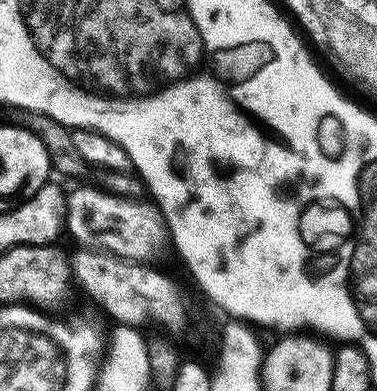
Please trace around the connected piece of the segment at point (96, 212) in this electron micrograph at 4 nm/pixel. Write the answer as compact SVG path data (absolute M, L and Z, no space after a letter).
M82 186L79 190L70 190L66 199L66 224L65 229L70 230L72 237L78 241L82 248L90 247L96 250L113 254L116 258L124 258L127 262L141 262L143 264L157 263L157 258L165 252L166 246L171 245L170 235L166 229L166 221L153 201L145 200L138 196L123 196L111 194L105 189L97 190L94 186Z

